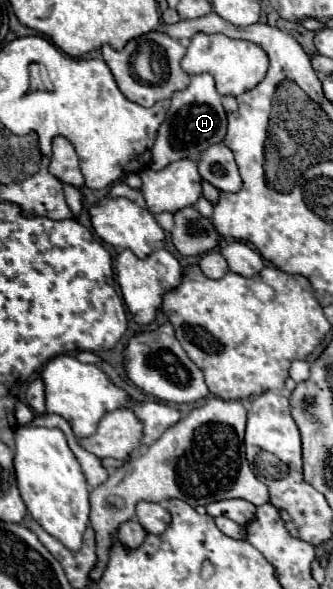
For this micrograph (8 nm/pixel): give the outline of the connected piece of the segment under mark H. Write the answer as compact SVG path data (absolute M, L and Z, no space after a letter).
M197 74L191 76L191 84L181 90L179 94L173 94L171 106L167 110L165 122L159 128L155 146L153 146L153 170L163 170L171 162L179 158L197 158L203 154L209 146L223 140L227 130L227 112L223 110L221 96L215 90L215 82L209 74Z

